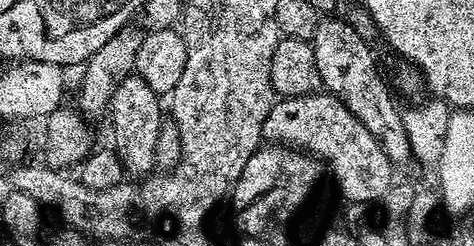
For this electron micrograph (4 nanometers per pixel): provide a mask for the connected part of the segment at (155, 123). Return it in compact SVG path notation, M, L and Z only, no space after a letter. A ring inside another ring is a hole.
M135 72L126 76L126 80L118 84L118 88L114 88L110 107L112 134L116 137L114 149L124 166L125 175L136 180L151 175L156 165L154 148L158 144L158 130L166 121L165 111L164 114L160 111L160 102L161 95L156 94L154 88L150 88L150 84L146 84L146 80L142 80Z

